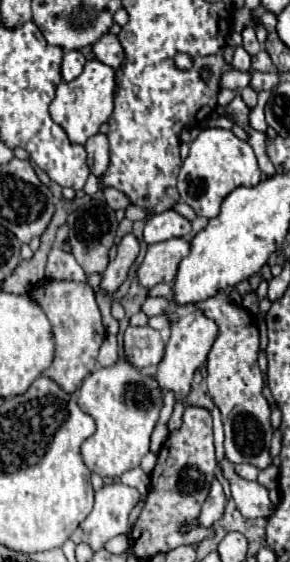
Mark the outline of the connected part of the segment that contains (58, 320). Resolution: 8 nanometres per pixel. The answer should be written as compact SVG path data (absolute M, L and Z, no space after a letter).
M47 281L47 285L39 285L31 291L33 299L45 311L53 335L55 335L55 359L51 367L45 371L59 387L67 393L73 393L85 375L89 375L97 367L97 353L105 339L105 327L101 323L101 313L95 301L95 291L87 283L71 283L71 281Z

